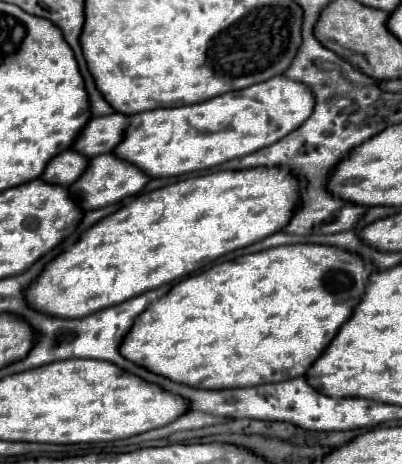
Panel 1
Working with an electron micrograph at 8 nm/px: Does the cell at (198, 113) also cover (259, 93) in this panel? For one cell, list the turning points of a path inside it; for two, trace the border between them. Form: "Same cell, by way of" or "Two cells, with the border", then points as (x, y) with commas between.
Same cell, by way of (207, 110), (244, 102), (256, 106), (269, 106)

